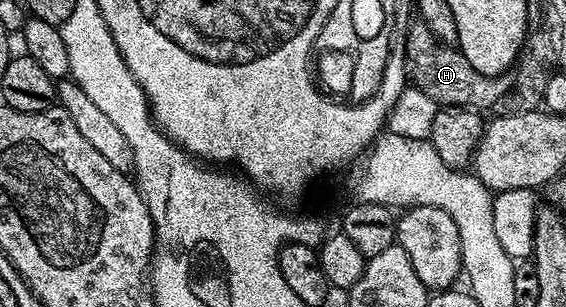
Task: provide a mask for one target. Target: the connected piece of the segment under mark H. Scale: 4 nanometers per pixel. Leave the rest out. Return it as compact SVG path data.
M419 18L412 20L406 30L402 54L406 57L407 77L413 87L424 90L443 107L467 107L471 110L491 109L500 97L510 94L515 80L512 70L496 76L480 74L457 47L428 40L429 28L424 21Z

